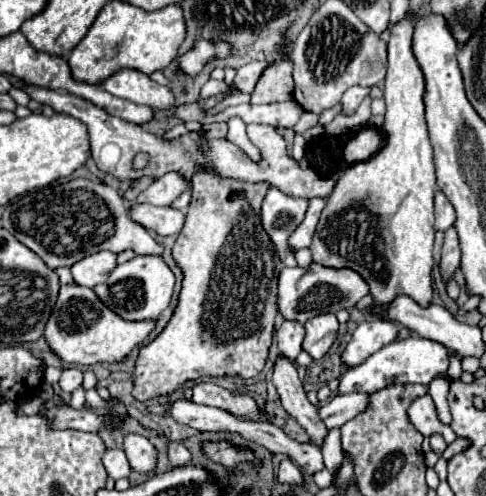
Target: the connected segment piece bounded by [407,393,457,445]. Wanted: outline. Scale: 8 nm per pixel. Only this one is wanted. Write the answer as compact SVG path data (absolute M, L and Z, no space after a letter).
M429 393L417 397L417 399L409 405L407 417L409 417L409 421L413 423L413 427L415 427L421 435L425 435L425 437L429 437L429 435L433 435L433 433L441 433L441 435L445 437L445 443L447 443L447 445L451 445L451 443L457 439L457 435L453 435L453 429L451 429L449 425L441 427L441 421L437 419L437 413L433 411L433 399L431 399Z

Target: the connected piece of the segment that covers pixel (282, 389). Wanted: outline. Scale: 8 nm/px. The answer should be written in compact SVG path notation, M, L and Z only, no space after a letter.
M285 357L277 359L275 373L273 373L273 385L277 387L277 393L281 397L285 411L305 429L313 445L323 447L329 429L323 425L319 417L319 409L307 401L303 383L299 381L293 361Z

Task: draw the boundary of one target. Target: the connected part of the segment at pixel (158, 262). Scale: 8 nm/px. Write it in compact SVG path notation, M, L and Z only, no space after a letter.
M137 255L135 259L117 265L115 271L109 275L109 279L105 283L95 285L93 291L121 319L149 321L159 317L159 313L169 305L173 295L173 283L175 283L175 277L159 255L145 255L145 257Z

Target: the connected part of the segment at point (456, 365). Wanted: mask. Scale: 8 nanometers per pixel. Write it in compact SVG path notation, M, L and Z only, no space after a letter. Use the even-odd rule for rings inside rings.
M449 349L449 371L447 371L447 375L451 377L451 381L457 381L459 377L461 377L461 373L463 373L463 369L461 369L461 355L457 353L457 351L453 351L453 349Z

